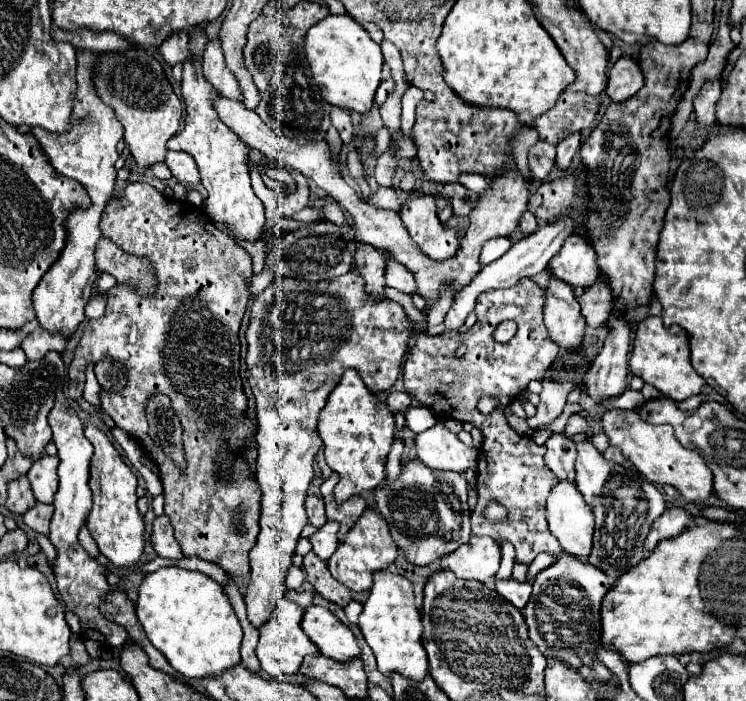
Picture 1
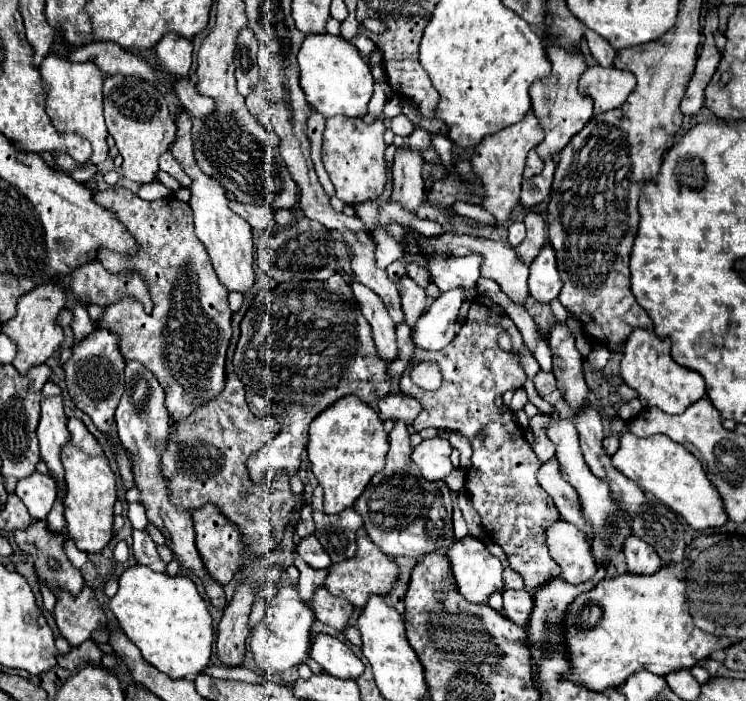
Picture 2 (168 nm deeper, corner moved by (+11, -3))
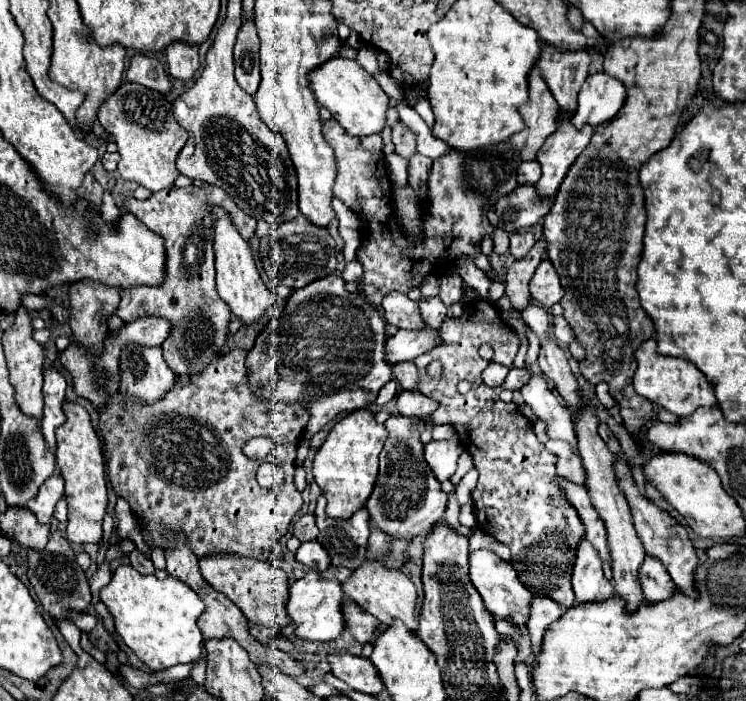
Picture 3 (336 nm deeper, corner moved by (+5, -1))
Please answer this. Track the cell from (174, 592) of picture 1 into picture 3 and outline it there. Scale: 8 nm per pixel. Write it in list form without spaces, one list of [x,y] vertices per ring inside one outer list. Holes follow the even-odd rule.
[[[121,565],[113,573],[111,583],[101,589],[101,601],[109,607],[117,633],[149,671],[163,671],[201,659],[203,633],[197,621],[205,607],[197,593],[181,579],[167,577],[161,581],[155,575],[141,575],[131,565]]]

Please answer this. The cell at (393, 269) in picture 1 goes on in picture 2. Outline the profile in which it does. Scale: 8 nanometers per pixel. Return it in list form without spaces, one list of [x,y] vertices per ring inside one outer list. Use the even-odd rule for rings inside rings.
[[[403,277],[397,281],[399,293],[401,293],[401,301],[403,301],[403,313],[407,319],[407,325],[411,327],[413,323],[417,323],[417,319],[425,313],[427,309],[427,297],[425,291],[409,277]]]

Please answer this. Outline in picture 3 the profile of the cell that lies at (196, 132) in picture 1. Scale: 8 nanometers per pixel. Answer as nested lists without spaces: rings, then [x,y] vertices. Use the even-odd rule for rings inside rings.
[[[213,207],[211,215],[215,217],[215,221],[213,221],[215,223],[213,247],[215,247],[215,265],[217,265],[217,291],[219,291],[221,299],[225,299],[225,303],[229,305],[233,315],[237,315],[243,323],[253,323],[273,303],[273,293],[261,281],[249,241],[241,237],[231,215],[223,207]]]

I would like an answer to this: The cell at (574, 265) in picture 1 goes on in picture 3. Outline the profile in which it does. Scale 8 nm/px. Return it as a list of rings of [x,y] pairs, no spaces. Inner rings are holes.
[[[543,259],[529,283],[529,291],[531,291],[531,297],[543,305],[543,307],[553,307],[555,303],[561,301],[563,297],[563,287],[559,283],[559,275],[555,273],[553,269],[553,263],[549,259]]]

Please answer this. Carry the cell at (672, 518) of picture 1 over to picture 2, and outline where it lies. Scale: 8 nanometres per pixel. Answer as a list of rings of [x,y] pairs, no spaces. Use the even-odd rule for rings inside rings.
[[[629,537],[623,545],[623,553],[627,559],[627,573],[653,575],[657,569],[661,569],[659,555],[641,539]]]

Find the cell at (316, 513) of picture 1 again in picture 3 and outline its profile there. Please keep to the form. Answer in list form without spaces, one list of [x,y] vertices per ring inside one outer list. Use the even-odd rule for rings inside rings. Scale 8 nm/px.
[[[311,513],[303,515],[303,517],[293,525],[293,535],[295,535],[299,541],[313,541],[313,539],[317,539],[319,529],[317,529],[317,525],[315,525],[315,515],[311,515]]]

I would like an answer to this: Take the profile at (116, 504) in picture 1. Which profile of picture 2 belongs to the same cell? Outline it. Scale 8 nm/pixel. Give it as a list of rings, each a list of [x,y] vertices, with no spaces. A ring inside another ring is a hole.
[[[69,417],[67,429],[71,439],[61,449],[61,463],[65,469],[65,521],[73,543],[85,553],[99,553],[113,537],[113,505],[115,505],[115,475],[109,469],[107,457],[97,439],[87,431],[81,419]]]

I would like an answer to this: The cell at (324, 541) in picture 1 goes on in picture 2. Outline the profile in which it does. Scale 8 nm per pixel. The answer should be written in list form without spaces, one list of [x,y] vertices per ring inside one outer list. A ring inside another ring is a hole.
[[[311,535],[311,537],[307,537],[307,539],[301,539],[301,543],[295,547],[295,551],[297,551],[297,555],[299,555],[309,567],[313,567],[313,569],[325,569],[325,567],[331,565],[329,555],[323,551],[323,547],[321,547],[321,543],[317,541],[315,535]]]

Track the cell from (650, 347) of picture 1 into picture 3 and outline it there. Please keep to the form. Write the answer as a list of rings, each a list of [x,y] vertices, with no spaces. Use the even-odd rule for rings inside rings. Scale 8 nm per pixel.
[[[655,339],[643,341],[635,351],[635,359],[637,359],[637,371],[633,375],[635,391],[645,399],[657,403],[659,407],[675,413],[677,417],[691,415],[691,411],[695,411],[697,407],[711,407],[717,403],[713,395],[713,387],[711,383],[707,383],[705,375],[685,359],[659,355]]]

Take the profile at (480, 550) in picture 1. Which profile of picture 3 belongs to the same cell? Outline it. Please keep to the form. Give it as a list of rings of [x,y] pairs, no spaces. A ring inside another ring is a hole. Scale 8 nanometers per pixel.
[[[477,549],[469,553],[469,577],[471,583],[475,585],[475,589],[479,591],[479,595],[483,597],[483,603],[487,607],[487,611],[491,611],[491,615],[495,619],[505,619],[511,617],[521,629],[523,629],[523,639],[519,641],[517,649],[517,659],[515,663],[523,661],[529,665],[529,657],[531,657],[531,645],[527,639],[527,631],[525,631],[525,623],[527,623],[527,611],[529,611],[529,603],[533,599],[533,593],[529,589],[523,587],[523,583],[517,577],[517,571],[511,567],[511,563],[499,559],[493,551],[489,549]]]

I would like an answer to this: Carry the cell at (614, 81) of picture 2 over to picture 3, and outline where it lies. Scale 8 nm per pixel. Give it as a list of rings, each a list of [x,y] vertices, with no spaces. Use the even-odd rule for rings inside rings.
[[[593,73],[585,79],[579,99],[577,111],[573,115],[573,125],[583,127],[585,123],[597,127],[605,119],[617,115],[627,97],[627,89],[619,79],[613,79],[607,73]]]

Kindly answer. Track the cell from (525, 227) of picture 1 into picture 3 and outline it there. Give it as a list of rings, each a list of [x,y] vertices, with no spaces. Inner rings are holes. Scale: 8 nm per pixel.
[[[515,231],[515,235],[511,233],[511,255],[515,255],[515,259],[521,259],[527,255],[527,251],[533,247],[535,237],[531,231]]]

